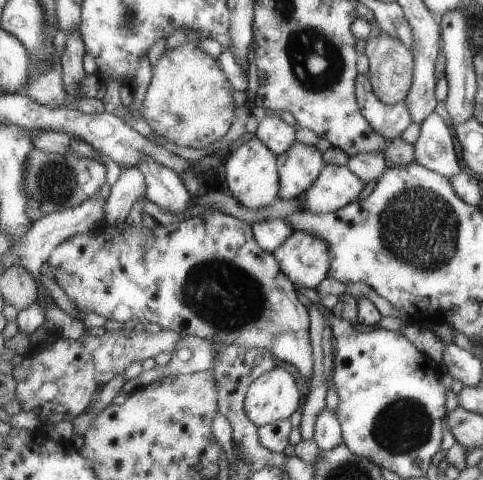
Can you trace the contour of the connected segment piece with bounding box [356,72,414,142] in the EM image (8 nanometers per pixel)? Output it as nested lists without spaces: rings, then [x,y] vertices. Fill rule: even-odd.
[[[368,72],[358,75],[356,93],[358,106],[362,109],[363,115],[369,120],[371,127],[391,142],[401,139],[403,132],[411,124],[414,124],[411,110],[408,108],[407,98],[395,105],[382,102],[376,96]]]

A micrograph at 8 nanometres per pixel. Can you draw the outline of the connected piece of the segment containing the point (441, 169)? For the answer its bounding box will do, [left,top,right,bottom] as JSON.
[414,114,463,178]

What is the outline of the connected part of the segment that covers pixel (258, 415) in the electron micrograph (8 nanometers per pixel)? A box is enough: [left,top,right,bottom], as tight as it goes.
[245,366,300,428]

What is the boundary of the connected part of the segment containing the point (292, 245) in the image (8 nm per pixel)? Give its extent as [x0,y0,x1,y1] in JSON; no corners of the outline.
[273,231,330,289]

